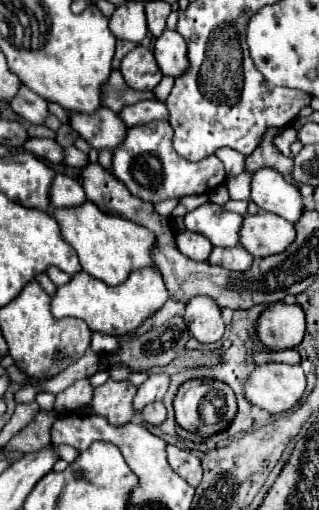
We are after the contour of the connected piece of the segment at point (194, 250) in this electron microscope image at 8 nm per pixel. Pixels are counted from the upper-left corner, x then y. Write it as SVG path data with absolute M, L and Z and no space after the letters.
M183 231L181 235L177 235L177 247L183 255L187 255L193 261L207 261L213 251L213 245L209 243L209 239L193 231Z

